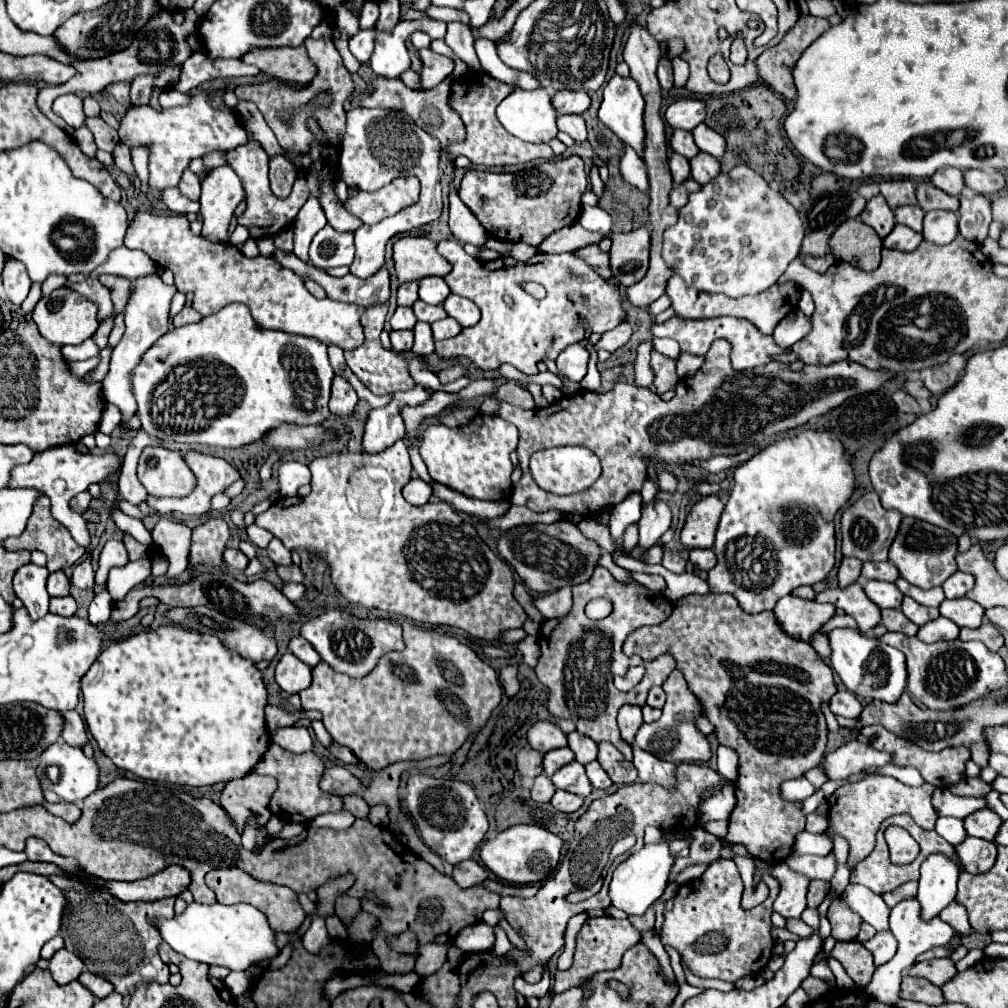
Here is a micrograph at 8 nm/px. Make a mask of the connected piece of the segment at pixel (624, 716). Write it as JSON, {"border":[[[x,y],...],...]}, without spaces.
{"border":[[[623,704],[623,708],[619,710],[619,716],[617,716],[617,724],[619,724],[621,736],[623,736],[625,742],[633,744],[635,732],[637,732],[637,728],[639,728],[641,722],[643,722],[641,708],[635,706],[635,704]]]}

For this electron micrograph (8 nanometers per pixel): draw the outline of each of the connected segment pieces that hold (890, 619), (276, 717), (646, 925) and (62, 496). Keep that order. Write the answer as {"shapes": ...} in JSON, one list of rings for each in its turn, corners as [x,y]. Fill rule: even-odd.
{"shapes":[[[[881,610],[883,614],[883,620],[881,624],[887,628],[887,630],[893,630],[893,632],[903,632],[907,636],[915,636],[917,634],[917,624],[913,624],[909,618],[905,618],[905,614],[901,610]]],[[[267,706],[265,708],[265,726],[270,734],[279,728],[285,728],[289,724],[295,724],[301,718],[301,712],[287,712],[277,706]]],[[[653,904],[643,916],[629,916],[629,922],[631,922],[639,932],[653,930],[653,924],[655,924],[655,904]]],[[[69,444],[67,446],[55,446],[55,448],[47,448],[43,452],[35,452],[35,456],[29,464],[15,468],[15,472],[11,476],[11,486],[35,486],[41,492],[45,492],[51,500],[51,514],[55,516],[57,522],[61,522],[63,526],[69,528],[69,532],[79,545],[85,547],[86,554],[88,554],[86,560],[91,562],[91,535],[87,528],[87,522],[81,514],[70,508],[69,500],[73,496],[77,496],[79,492],[87,490],[89,484],[101,482],[101,480],[109,478],[111,474],[115,474],[117,468],[119,468],[119,460],[115,454],[81,454],[75,450],[73,444],[71,446]]]]}

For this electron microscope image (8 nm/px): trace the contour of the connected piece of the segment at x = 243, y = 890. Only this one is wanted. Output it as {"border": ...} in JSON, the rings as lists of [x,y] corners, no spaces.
{"border":[[[239,868],[211,870],[205,876],[205,882],[217,894],[217,902],[221,902],[221,904],[247,902],[247,904],[259,908],[269,918],[269,924],[271,924],[271,928],[275,928],[275,932],[295,932],[305,920],[305,912],[303,912],[303,908],[301,908],[301,904],[297,900],[297,894],[287,886],[257,880],[257,878],[249,876],[247,872],[243,872]]]}

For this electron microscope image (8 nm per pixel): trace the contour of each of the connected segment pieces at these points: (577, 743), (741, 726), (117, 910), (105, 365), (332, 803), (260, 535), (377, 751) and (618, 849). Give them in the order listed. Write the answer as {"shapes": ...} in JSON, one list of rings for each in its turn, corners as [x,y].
{"shapes":[[[[571,732],[571,734],[567,734],[567,740],[569,740],[569,748],[575,752],[577,762],[587,764],[597,758],[597,744],[591,738],[587,738],[579,732]]],[[[689,594],[689,596],[683,596],[681,600],[675,602],[671,616],[669,616],[663,624],[657,624],[657,626],[643,626],[643,628],[635,630],[635,632],[625,640],[623,652],[625,652],[627,656],[637,654],[637,656],[643,658],[645,662],[647,662],[647,660],[653,660],[653,658],[659,658],[659,656],[663,656],[663,654],[671,654],[671,656],[675,658],[677,670],[685,676],[689,690],[697,696],[697,700],[699,700],[699,704],[701,704],[701,708],[703,708],[703,714],[705,714],[705,716],[709,718],[709,722],[715,726],[715,736],[717,736],[717,740],[719,740],[721,744],[725,744],[725,746],[735,748],[737,754],[739,754],[739,778],[735,780],[735,798],[737,798],[737,804],[735,804],[735,808],[733,808],[733,812],[731,812],[731,818],[729,818],[729,820],[731,820],[731,824],[729,824],[731,828],[729,828],[725,840],[727,840],[727,842],[741,842],[741,844],[749,850],[749,854],[753,854],[755,858],[759,858],[759,860],[763,860],[763,862],[767,862],[767,864],[771,864],[771,866],[781,864],[781,862],[787,858],[787,854],[789,854],[793,842],[795,842],[797,832],[803,832],[803,828],[805,828],[805,816],[803,816],[803,812],[801,812],[801,804],[783,804],[783,802],[779,800],[777,788],[779,788],[779,784],[781,784],[783,780],[787,780],[787,778],[799,778],[805,770],[819,766],[821,760],[823,760],[823,752],[825,752],[825,744],[827,744],[827,724],[825,724],[825,716],[823,716],[823,712],[821,712],[821,706],[837,692],[831,668],[829,668],[825,662],[821,662],[821,658],[811,650],[811,646],[809,646],[807,642],[803,642],[803,640],[799,640],[799,638],[789,636],[787,632],[783,632],[783,628],[779,626],[779,622],[777,622],[773,610],[761,612],[761,614],[747,614],[747,612],[739,606],[737,598],[733,598],[731,594],[705,594],[705,596]]],[[[99,888],[93,894],[67,890],[67,898],[69,904],[63,914],[63,928],[59,934],[65,940],[65,948],[77,954],[89,972],[109,980],[121,996],[135,992],[141,982],[169,982],[169,968],[157,952],[163,938],[153,922],[173,916],[175,898],[123,904]]],[[[107,346],[105,352],[101,352],[101,364],[95,370],[91,370],[91,374],[83,378],[83,382],[101,382],[109,370],[109,356],[111,356],[111,348]]],[[[271,742],[269,748],[263,754],[263,760],[257,762],[257,766],[253,768],[253,772],[257,774],[269,774],[273,778],[277,778],[279,786],[275,790],[275,794],[271,796],[269,802],[269,810],[273,816],[277,816],[281,822],[301,822],[307,824],[309,820],[313,820],[319,814],[327,814],[327,812],[343,812],[343,798],[341,796],[333,796],[333,794],[325,794],[319,788],[319,780],[323,776],[323,760],[319,756],[315,756],[313,752],[307,754],[293,754],[285,748],[281,748],[279,744]]],[[[253,524],[251,528],[247,528],[247,534],[249,534],[249,540],[251,540],[255,546],[259,546],[259,548],[267,548],[267,544],[269,544],[271,538],[273,538],[273,534],[271,534],[269,530],[259,528],[257,524]]],[[[403,622],[403,638],[405,650],[383,656],[363,678],[349,678],[331,672],[327,664],[319,662],[313,668],[311,686],[299,692],[305,710],[317,710],[323,714],[323,724],[331,738],[347,746],[361,764],[373,770],[381,770],[403,760],[413,762],[439,754],[455,754],[471,736],[477,738],[503,698],[497,672],[457,638],[423,630],[409,622]]],[[[625,836],[625,838],[621,838],[621,840],[613,846],[613,850],[610,852],[610,863],[612,863],[617,856],[623,854],[623,852],[627,852],[633,844],[635,844],[635,838],[633,838],[633,836]]]]}

